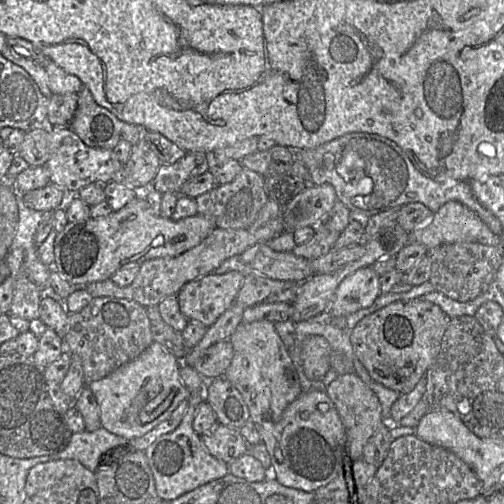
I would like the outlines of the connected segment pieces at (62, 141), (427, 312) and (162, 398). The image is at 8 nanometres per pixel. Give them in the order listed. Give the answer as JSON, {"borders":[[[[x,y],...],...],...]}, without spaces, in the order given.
{"borders":[[[[49,127],[49,151],[50,158],[45,166],[50,172],[50,184],[64,189],[68,194],[77,194],[81,188],[95,182],[107,184],[118,180],[123,167],[123,164],[115,158],[112,150],[86,146],[69,127]]],[[[397,300],[363,317],[351,330],[350,342],[374,381],[406,394],[434,363],[450,319],[438,305],[427,300]]],[[[156,341],[135,359],[87,386],[96,397],[102,426],[127,440],[139,438],[154,429],[190,395],[180,378],[180,361]]]]}

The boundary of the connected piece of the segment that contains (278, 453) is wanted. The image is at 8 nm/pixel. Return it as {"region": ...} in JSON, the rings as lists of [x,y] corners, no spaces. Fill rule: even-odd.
{"region":[[[302,391],[278,422],[262,422],[256,429],[269,453],[275,479],[286,487],[315,492],[342,472],[344,463],[352,463],[344,426],[326,391]]]}

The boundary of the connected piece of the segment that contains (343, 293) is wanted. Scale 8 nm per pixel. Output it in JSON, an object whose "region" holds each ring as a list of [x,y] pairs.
{"region":[[[371,266],[362,267],[340,282],[327,312],[334,318],[345,319],[369,307],[380,294],[380,276]]]}

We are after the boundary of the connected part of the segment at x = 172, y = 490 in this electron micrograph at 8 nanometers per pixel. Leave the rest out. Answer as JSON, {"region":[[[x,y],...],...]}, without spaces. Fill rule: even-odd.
{"region":[[[194,401],[188,402],[187,410],[179,426],[155,440],[145,451],[153,473],[158,496],[164,501],[172,501],[197,487],[229,474],[229,464],[212,456],[204,446],[201,436],[193,429],[193,421],[199,408]]]}

